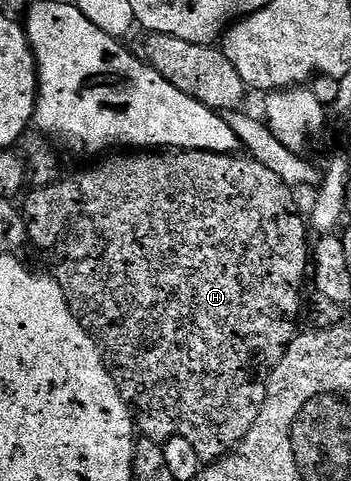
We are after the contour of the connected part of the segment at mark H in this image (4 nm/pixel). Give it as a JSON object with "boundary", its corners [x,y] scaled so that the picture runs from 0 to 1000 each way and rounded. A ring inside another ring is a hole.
{"boundary":[[[376,312],[362,320],[319,320],[296,331],[308,328],[311,333],[296,333],[288,341],[268,343],[265,349],[239,349],[231,358],[211,360],[208,366],[188,368],[191,364],[185,364],[179,370],[165,370],[151,383],[137,383],[128,391],[91,391],[66,410],[66,416],[71,416],[68,424],[63,422],[63,447],[80,472],[80,495],[88,514],[103,514],[125,530],[128,545],[148,555],[140,557],[142,570],[165,586],[165,595],[177,603],[199,644],[217,655],[222,669],[251,688],[262,709],[285,723],[285,738],[296,742],[296,757],[308,765],[313,786],[325,786],[325,802],[336,802],[336,819],[348,819],[348,827],[365,838],[365,854],[376,861],[385,888],[396,896],[402,890],[410,896],[402,900],[425,915],[464,919],[481,915],[487,906],[530,911],[530,919],[541,919],[541,927],[553,927],[553,936],[573,952],[593,960],[613,960],[630,948],[650,946],[681,923],[684,913],[724,886],[724,877],[752,842],[752,832],[764,825],[764,780],[772,778],[775,767],[786,763],[786,757],[809,740],[809,726],[818,723],[838,696],[832,672],[840,669],[843,653],[852,644],[855,651],[860,644],[855,597],[866,590],[866,574],[872,582],[872,559],[883,549],[883,499],[877,507],[875,495],[866,493],[872,457],[869,451],[866,457],[855,451],[855,432],[843,426],[846,401],[823,391],[815,378],[803,378],[803,370],[792,370],[792,362],[775,360],[772,353],[758,353],[758,345],[746,345],[746,337],[718,331],[704,320],[541,316],[533,312]]]}

